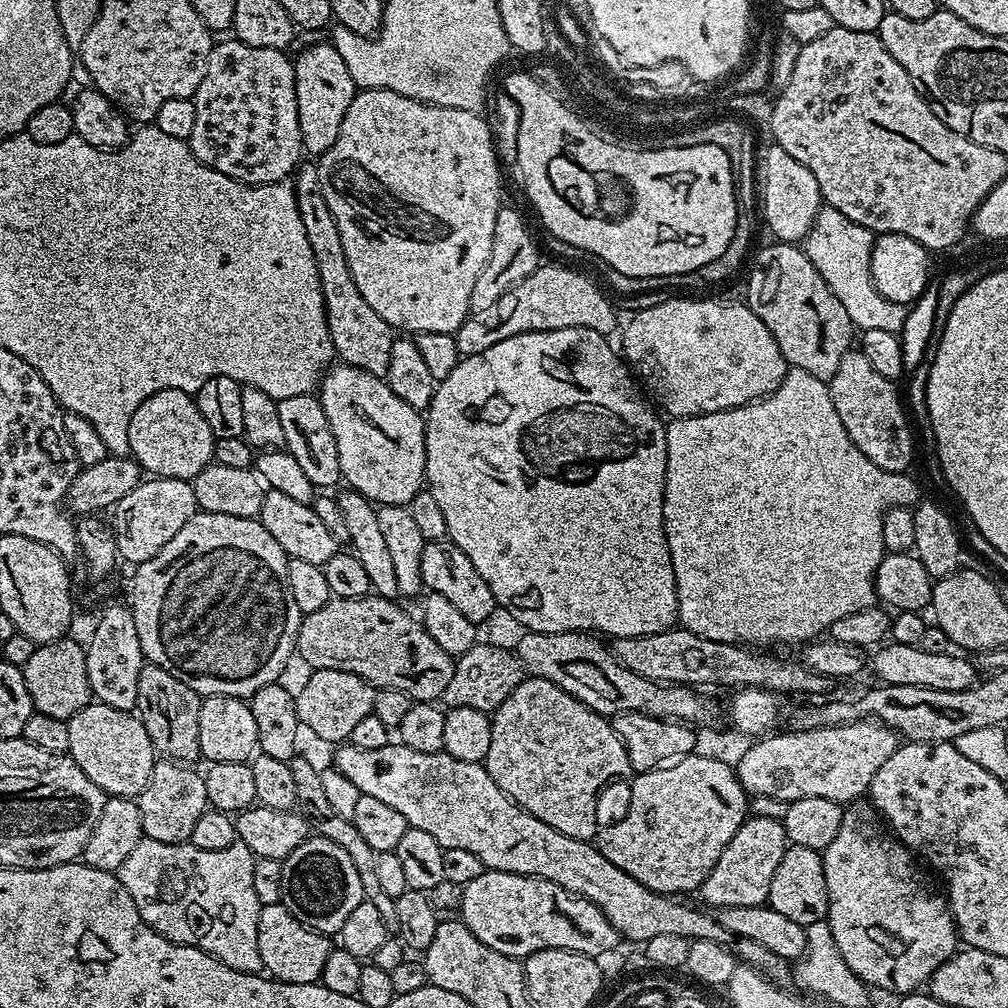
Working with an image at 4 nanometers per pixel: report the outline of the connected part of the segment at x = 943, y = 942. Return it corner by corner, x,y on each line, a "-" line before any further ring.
862,803
845,811
834,842
830,842
830,846
822,853
828,891
826,927
828,935
834,938
835,955
846,962
850,970
854,970
856,977
865,986
872,990
881,988
884,992
907,994
923,989
931,981
938,966
942,966
942,962
958,951
956,923
947,899
941,893
939,896
928,889
920,873
921,865
917,857
886,831
875,808

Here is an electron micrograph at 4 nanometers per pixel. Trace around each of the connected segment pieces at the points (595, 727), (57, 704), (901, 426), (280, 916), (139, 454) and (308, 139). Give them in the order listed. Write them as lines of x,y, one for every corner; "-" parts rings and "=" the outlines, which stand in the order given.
528,676
518,686
518,690
514,690
514,694
510,694
510,698
506,698
506,702
502,702
502,706
498,706
496,711
491,713
492,729
490,730
490,750
486,750
486,758
483,766
490,774
490,778
494,778
494,782
505,794
513,800
519,811
538,818
538,822
546,822
546,826
550,826
554,830
558,830
558,834
566,834
566,838
578,838
579,840
595,841
598,827
595,820
595,808
598,806
598,798
600,791
610,783
623,781
625,778
633,775
630,766
630,758
626,754
626,746
618,738
618,734
612,729
611,723
599,712
590,710
582,702
578,702
578,698
574,698
570,694
566,694
566,690
562,690
562,686
554,686
554,682
550,682
546,678
538,678
537,676
=
72,639
55,640
37,646
34,654
30,654
30,662
23,667
26,690
30,690
33,709
65,722
93,699
90,682
86,678
85,645
=
853,350
845,354
842,362
838,362
838,370
834,370
834,378
827,381
830,390
830,398
834,398
834,410
838,410
838,418
842,418
842,426
846,426
846,434
874,462
874,466
882,466
882,470
891,472
908,472
912,464
912,428
908,425
908,416
904,413
904,404
900,401
900,392
893,381
882,378
874,366
870,366
870,361
866,359
866,354
859,350
=
284,904
263,905
258,914
258,954
264,963
263,971
283,984
315,984
326,966
334,947
333,941
322,932
308,928
=
158,390
138,410
134,410
134,418
130,418
130,430
128,431
128,450
133,460
149,477
178,478
191,482
206,465
213,463
216,455
216,437
210,430
206,418
198,410
195,399
189,393
182,390
=
331,42
312,44
300,57
295,57
294,82
304,152
312,155
309,157
319,158
334,146
334,138
338,138
338,132
342,130
342,120
346,118
346,110
350,110
350,102
354,102
358,89
354,78
350,78
350,70
346,70
346,62
342,62
342,54
338,54

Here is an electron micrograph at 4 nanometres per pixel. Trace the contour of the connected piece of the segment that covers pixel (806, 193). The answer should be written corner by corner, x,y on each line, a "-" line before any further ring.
774,142
765,143
756,149
756,190
758,193
758,212
768,223
777,241
796,244
803,241
814,226
814,218
820,213
822,201
818,182
802,162
790,158
782,146

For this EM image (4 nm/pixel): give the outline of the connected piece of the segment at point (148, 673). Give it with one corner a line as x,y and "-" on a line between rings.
145,663
142,674
138,674
138,702
134,709
135,715
140,717
142,726
146,726
146,734
150,734
152,745
156,747
161,757
176,761
177,764
195,765
201,759
200,743
198,742
198,714
202,697
186,682
178,682
170,670
162,670
162,666

